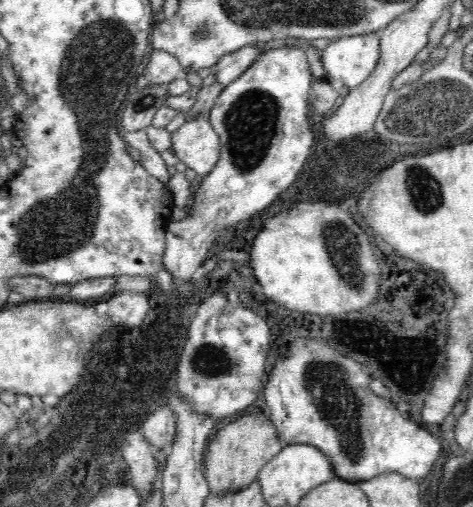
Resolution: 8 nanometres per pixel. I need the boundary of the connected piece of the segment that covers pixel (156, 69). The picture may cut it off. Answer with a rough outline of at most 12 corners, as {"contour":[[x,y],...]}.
{"contour":[[153,50],[143,75],[152,85],[182,76],[180,61]]}

